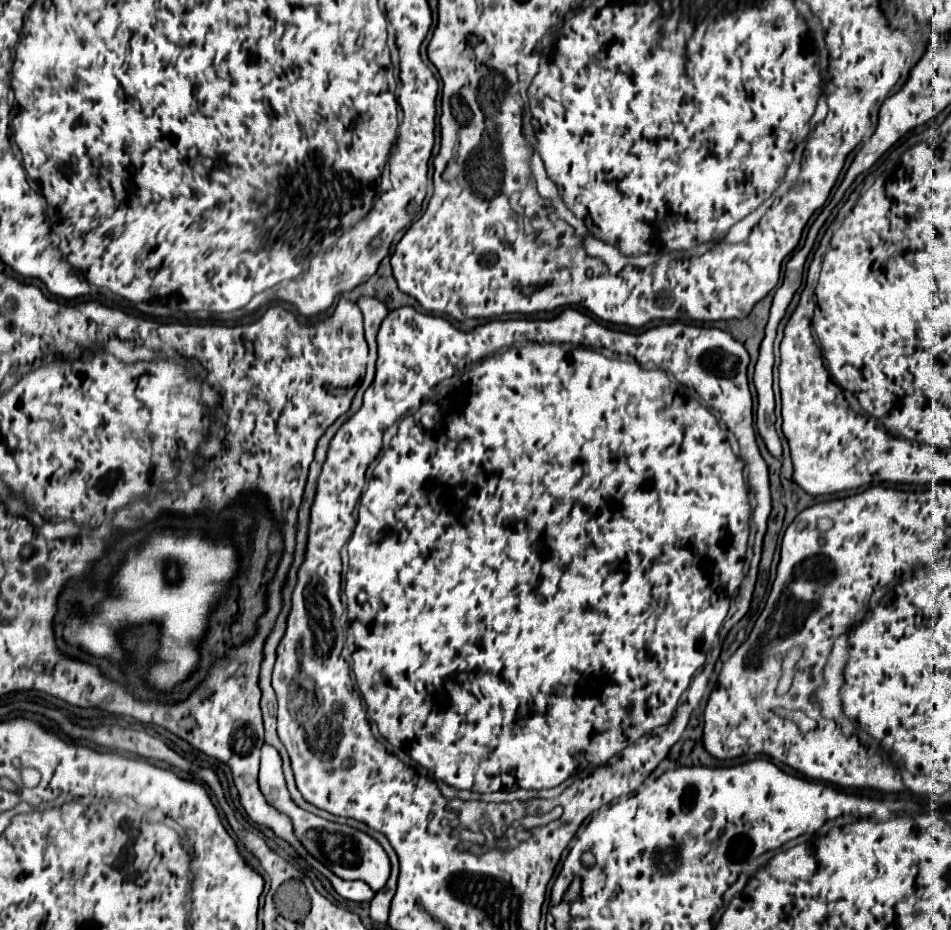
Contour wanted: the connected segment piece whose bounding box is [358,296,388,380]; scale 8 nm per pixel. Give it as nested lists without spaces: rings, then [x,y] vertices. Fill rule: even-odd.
[[[362,296],[358,300],[358,306],[360,306],[362,316],[364,316],[366,342],[370,346],[370,362],[368,362],[368,372],[366,372],[366,380],[370,380],[372,372],[374,372],[374,362],[376,362],[376,334],[380,330],[382,320],[388,316],[388,310],[380,300],[370,298],[370,296]]]

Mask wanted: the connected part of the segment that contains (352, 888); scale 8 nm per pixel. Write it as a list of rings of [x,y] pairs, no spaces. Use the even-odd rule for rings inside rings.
[[[316,862],[316,868],[332,882],[332,886],[334,886],[334,890],[342,896],[342,898],[346,898],[346,900],[354,900],[354,902],[368,902],[372,896],[374,896],[374,892],[370,890],[370,886],[368,884],[364,884],[362,880],[356,880],[356,882],[348,882],[348,880],[342,880],[342,878],[338,878],[336,874],[332,874],[328,868],[324,868],[320,862]]]

